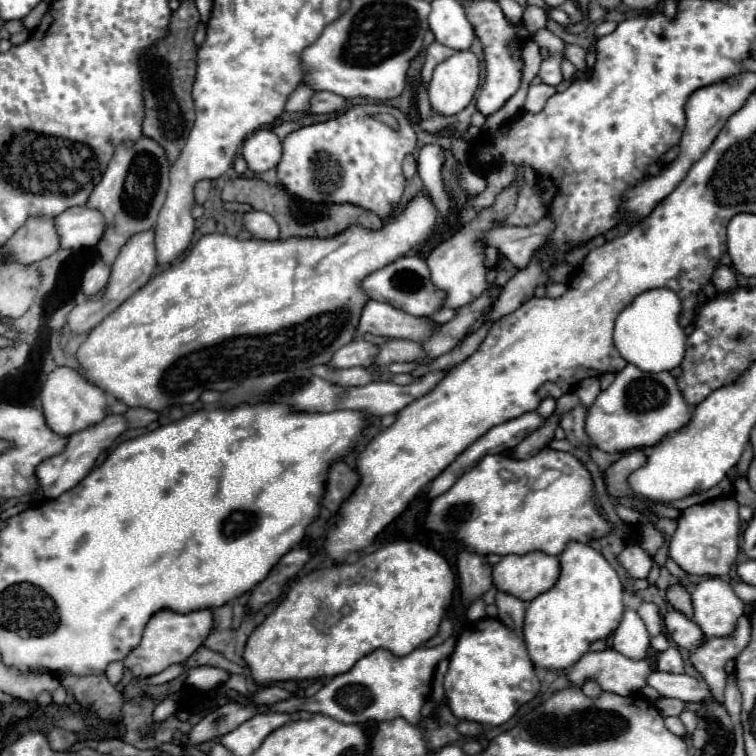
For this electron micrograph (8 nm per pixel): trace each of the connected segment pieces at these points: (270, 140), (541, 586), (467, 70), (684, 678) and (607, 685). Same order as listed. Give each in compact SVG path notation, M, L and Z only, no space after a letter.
M258 129L244 141L242 157L254 173L264 173L278 165L282 157L282 141L272 129Z
M546 553L506 555L494 565L494 587L522 601L532 601L546 589L552 589L560 573L558 557Z
M456 51L442 61L428 85L430 105L442 115L460 113L474 97L480 85L480 61L468 51Z
M654 671L648 677L648 685L652 685L662 697L674 697L682 701L706 701L710 699L710 687L696 677L690 677L686 673L662 673Z
M614 649L586 653L570 671L570 683L580 687L586 679L600 683L604 691L618 695L632 695L646 685L646 677L652 673L650 661L630 659Z

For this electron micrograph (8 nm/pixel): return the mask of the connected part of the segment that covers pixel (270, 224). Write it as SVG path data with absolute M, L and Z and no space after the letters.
M248 211L242 215L244 229L250 231L256 239L278 239L278 223L274 217L262 211Z

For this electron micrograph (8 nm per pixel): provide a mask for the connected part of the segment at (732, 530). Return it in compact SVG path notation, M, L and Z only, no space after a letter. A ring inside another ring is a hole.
M720 497L712 503L700 503L684 509L678 517L678 529L674 531L668 555L690 575L726 575L738 553L738 503L732 497Z

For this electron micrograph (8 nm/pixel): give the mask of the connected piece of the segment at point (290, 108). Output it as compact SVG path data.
M298 85L298 89L294 89L294 93L290 93L290 97L286 101L286 113L304 115L308 109L308 101L310 101L312 93L314 91L308 85Z

